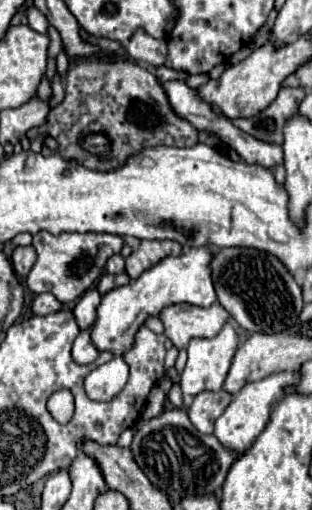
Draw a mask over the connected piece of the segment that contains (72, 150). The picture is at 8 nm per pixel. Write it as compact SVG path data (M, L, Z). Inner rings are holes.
M94 58L72 64L66 74L64 102L52 108L44 124L38 130L30 130L30 134L34 138L42 134L52 136L58 142L56 152L62 158L104 172L116 170L126 158L148 146L192 146L192 142L198 142L198 130L172 110L162 82L150 70L118 58L110 62ZM90 132L106 132L112 138L112 154L108 160L96 158L78 146L78 138Z

